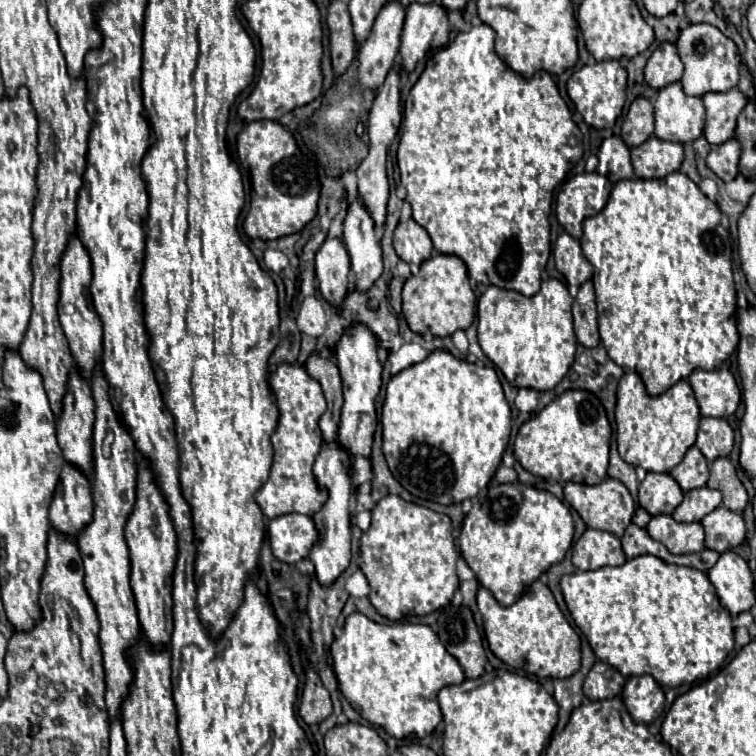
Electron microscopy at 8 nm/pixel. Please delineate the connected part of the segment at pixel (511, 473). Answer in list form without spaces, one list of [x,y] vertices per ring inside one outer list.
[[[500,465],[498,471],[496,471],[496,475],[494,475],[494,479],[496,479],[498,483],[514,483],[516,477],[518,477],[516,471],[514,471],[512,467],[506,467],[506,465]]]

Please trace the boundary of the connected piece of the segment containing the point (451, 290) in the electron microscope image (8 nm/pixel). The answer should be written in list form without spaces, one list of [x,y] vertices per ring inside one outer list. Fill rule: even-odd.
[[[434,255],[420,265],[418,275],[404,283],[402,311],[414,333],[432,333],[436,337],[452,335],[458,329],[468,329],[474,321],[476,297],[468,283],[468,271],[456,255]]]

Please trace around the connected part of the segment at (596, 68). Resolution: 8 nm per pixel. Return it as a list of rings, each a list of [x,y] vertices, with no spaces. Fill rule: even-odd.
[[[618,59],[598,61],[594,65],[584,65],[582,69],[574,71],[566,85],[568,97],[576,105],[576,111],[582,113],[584,121],[596,129],[612,129],[616,119],[622,113],[626,101],[626,69],[620,65]]]

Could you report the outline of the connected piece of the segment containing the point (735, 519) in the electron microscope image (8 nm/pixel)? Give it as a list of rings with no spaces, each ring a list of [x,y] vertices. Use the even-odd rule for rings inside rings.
[[[716,507],[702,519],[706,531],[706,547],[718,553],[730,551],[732,547],[740,545],[746,537],[744,519],[740,513],[732,513],[730,509]]]

